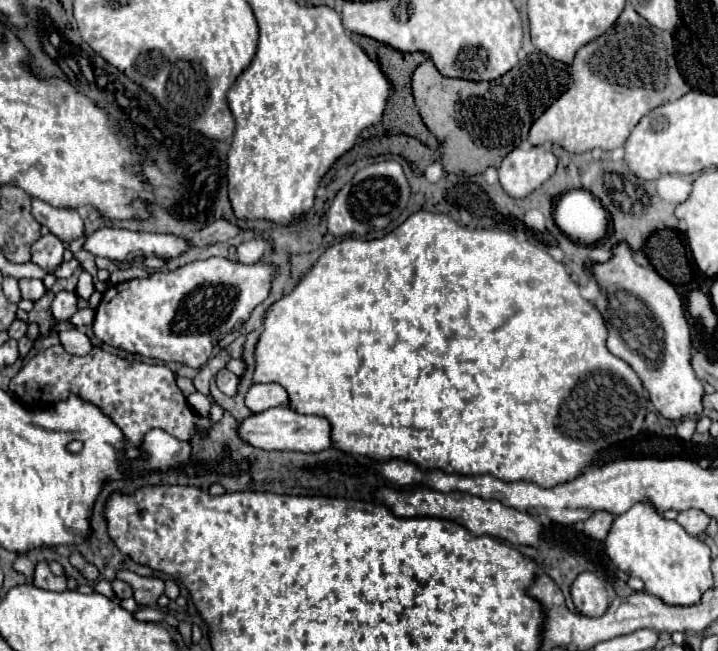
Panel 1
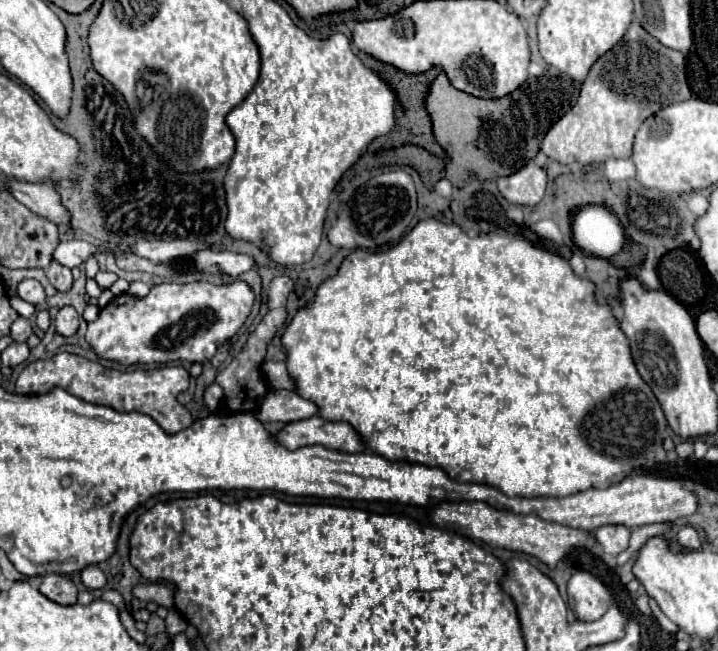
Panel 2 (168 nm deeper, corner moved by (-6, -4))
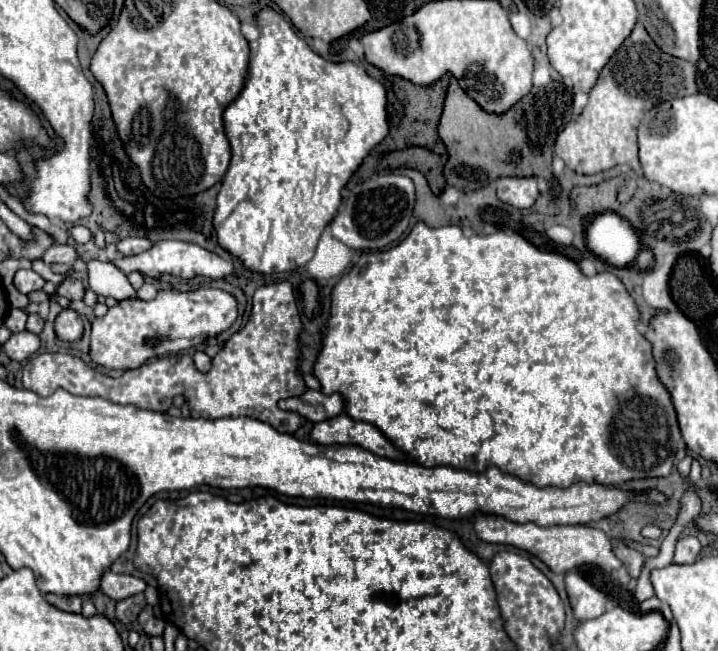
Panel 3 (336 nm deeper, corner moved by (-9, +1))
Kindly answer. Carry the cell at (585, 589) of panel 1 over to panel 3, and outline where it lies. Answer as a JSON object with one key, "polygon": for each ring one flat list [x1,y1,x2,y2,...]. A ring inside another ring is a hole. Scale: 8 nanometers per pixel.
{"polygon":[[566,573,566,593,578,621,588,621,606,611,606,593,596,589,590,581,586,581,580,573]]}

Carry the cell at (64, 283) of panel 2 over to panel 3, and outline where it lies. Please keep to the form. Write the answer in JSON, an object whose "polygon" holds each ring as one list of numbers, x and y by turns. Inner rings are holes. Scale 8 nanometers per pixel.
{"polygon":[[66,277,60,285,58,285,58,295,66,297,66,299,82,299,84,297,84,285,74,279,74,277]]}

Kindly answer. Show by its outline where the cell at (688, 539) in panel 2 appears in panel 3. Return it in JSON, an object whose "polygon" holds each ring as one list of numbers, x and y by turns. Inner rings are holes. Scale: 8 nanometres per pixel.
{"polygon":[[688,535,686,539,678,539,676,543,676,553,674,553,674,563,694,563,698,559,702,545,696,537]]}

